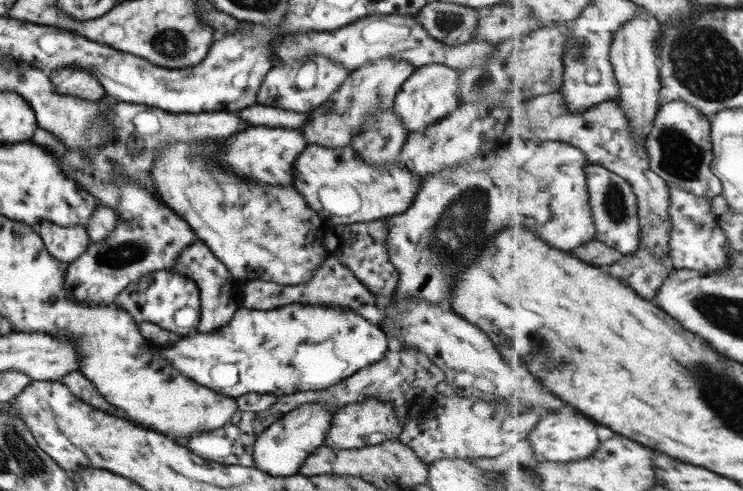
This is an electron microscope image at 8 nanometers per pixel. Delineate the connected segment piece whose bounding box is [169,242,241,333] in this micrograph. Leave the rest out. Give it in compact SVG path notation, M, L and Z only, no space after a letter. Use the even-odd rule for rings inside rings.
M201 242L191 243L182 248L175 264L169 269L179 275L195 282L200 297L199 322L195 328L196 332L206 332L217 330L225 326L232 315L241 306L241 294L237 291L238 280L231 277L231 273L225 265Z

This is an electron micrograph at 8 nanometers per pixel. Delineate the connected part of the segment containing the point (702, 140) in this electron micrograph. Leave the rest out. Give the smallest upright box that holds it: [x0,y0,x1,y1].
[645,100,724,199]

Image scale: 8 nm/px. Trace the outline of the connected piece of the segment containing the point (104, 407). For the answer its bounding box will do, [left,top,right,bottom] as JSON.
[59,371,131,421]

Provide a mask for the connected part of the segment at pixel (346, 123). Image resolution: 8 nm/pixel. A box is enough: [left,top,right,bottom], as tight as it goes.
[299,58,415,149]

